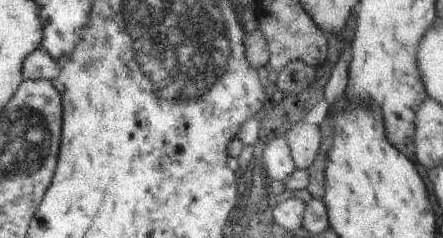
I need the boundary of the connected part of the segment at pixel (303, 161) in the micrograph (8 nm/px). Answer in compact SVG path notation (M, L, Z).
M303 120L296 122L286 133L286 143L290 149L296 170L308 169L318 152L322 152L321 129Z

